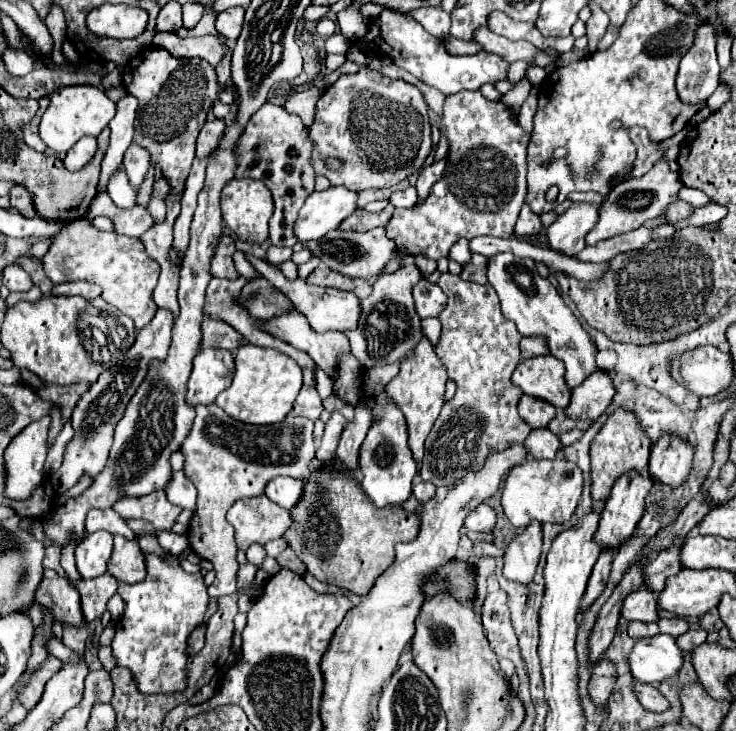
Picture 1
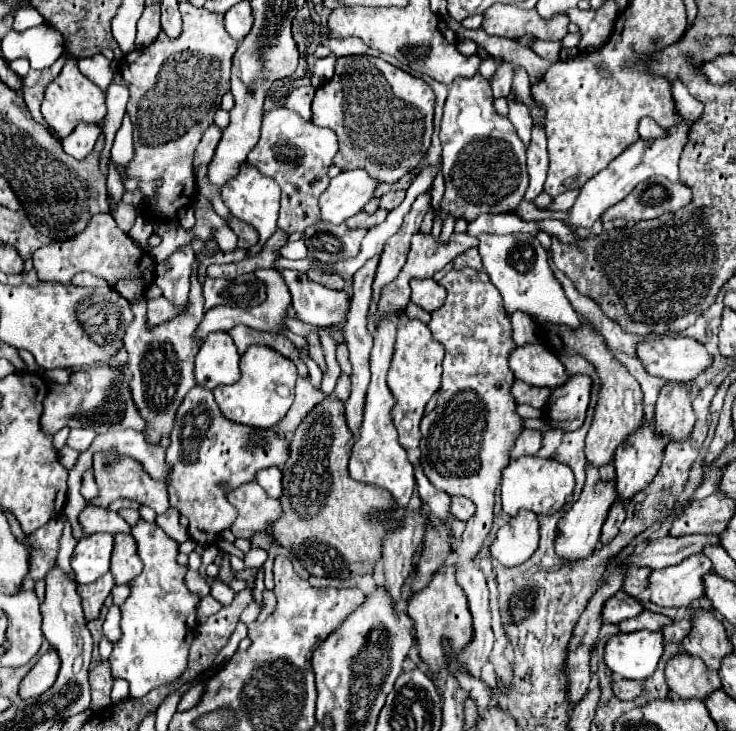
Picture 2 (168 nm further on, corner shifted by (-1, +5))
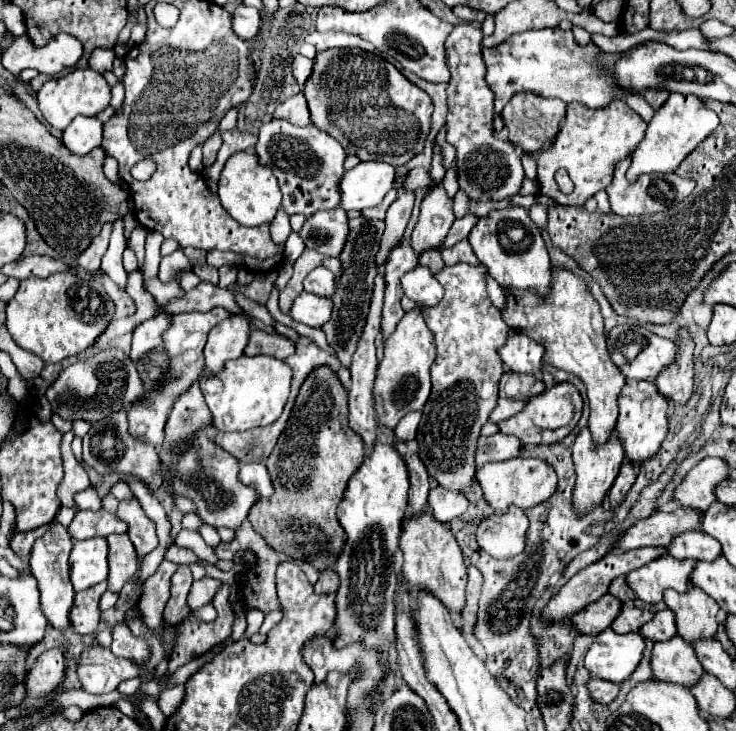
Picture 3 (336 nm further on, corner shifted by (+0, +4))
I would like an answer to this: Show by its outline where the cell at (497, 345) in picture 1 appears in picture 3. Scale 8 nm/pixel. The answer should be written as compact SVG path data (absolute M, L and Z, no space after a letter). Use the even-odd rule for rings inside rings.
M445 266L435 274L437 282L445 288L443 300L433 308L421 308L427 326L435 334L437 360L431 368L433 390L417 430L419 456L441 488L463 494L477 484L473 452L477 452L477 436L481 436L483 424L497 406L499 378L505 372L497 348L505 344L509 328L487 296L485 272L485 266Z

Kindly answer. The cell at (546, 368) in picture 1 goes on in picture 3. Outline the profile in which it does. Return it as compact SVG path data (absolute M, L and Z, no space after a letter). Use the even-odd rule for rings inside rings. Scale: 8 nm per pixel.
M521 332L509 336L505 346L499 350L499 356L509 370L535 376L543 372L543 354L541 344Z

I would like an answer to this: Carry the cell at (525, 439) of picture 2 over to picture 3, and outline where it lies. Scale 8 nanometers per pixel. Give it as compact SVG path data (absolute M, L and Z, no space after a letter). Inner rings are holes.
M493 434L493 436L481 436L479 438L479 448L475 454L475 462L477 468L481 468L485 462L503 462L509 458L515 458L521 454L521 440L517 440L517 436L509 436L509 434Z

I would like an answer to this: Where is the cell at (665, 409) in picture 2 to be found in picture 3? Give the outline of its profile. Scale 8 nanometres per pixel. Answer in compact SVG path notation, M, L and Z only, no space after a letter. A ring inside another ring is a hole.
M681 332L681 336L683 340L679 344L675 362L655 380L657 390L673 404L687 404L689 396L693 394L693 340L687 336L687 332Z

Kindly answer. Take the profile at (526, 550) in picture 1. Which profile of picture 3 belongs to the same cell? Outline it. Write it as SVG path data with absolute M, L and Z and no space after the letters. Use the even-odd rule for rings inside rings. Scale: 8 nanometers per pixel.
M509 506L507 514L489 516L479 524L477 542L481 550L491 554L493 558L505 560L525 550L527 530L529 530L529 520L525 512L517 506Z

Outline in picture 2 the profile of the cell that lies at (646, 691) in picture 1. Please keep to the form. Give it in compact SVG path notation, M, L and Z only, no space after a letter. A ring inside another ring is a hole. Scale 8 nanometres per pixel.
M616 679L612 687L614 687L614 695L622 701L634 699L642 691L642 683L634 683L634 681L626 681L626 679Z

